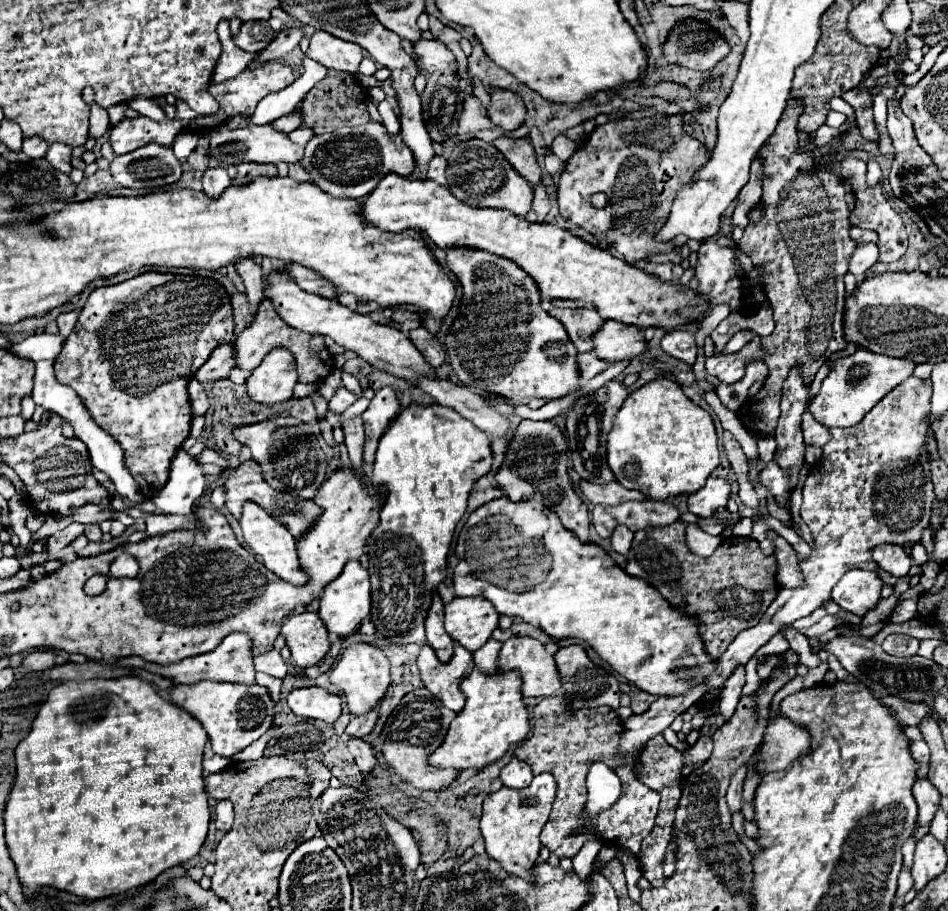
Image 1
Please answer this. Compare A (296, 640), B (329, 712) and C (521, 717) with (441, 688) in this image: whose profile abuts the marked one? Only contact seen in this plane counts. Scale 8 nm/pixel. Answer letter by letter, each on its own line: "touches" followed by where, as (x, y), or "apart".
A: apart
B: apart
C: touches (462, 692)

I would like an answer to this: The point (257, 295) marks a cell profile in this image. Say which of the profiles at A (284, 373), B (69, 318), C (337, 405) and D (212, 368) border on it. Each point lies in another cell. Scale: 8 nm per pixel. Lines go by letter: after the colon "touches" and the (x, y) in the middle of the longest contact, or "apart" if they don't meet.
A: apart
B: apart
C: apart
D: apart

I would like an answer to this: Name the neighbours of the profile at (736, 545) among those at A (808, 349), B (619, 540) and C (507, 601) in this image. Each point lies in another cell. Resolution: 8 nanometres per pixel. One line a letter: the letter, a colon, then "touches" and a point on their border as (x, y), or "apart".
A: apart
B: touches (630, 543)
C: touches (675, 606)

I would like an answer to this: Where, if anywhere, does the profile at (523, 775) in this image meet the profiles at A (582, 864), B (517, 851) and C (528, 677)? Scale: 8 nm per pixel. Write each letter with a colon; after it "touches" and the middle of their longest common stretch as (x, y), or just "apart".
A: apart
B: touches (521, 787)
C: apart

